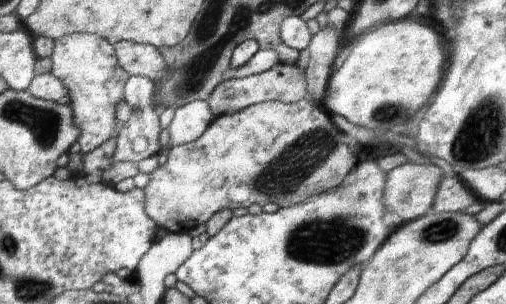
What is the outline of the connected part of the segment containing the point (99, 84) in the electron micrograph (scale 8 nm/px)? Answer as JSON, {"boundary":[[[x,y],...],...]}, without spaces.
{"boundary":[[[73,33],[54,41],[52,71],[64,82],[68,91],[67,102],[74,115],[74,124],[79,129],[79,146],[83,155],[96,151],[115,132],[116,108],[124,99],[124,88],[129,75],[121,68],[116,58],[115,46],[94,33]]]}

